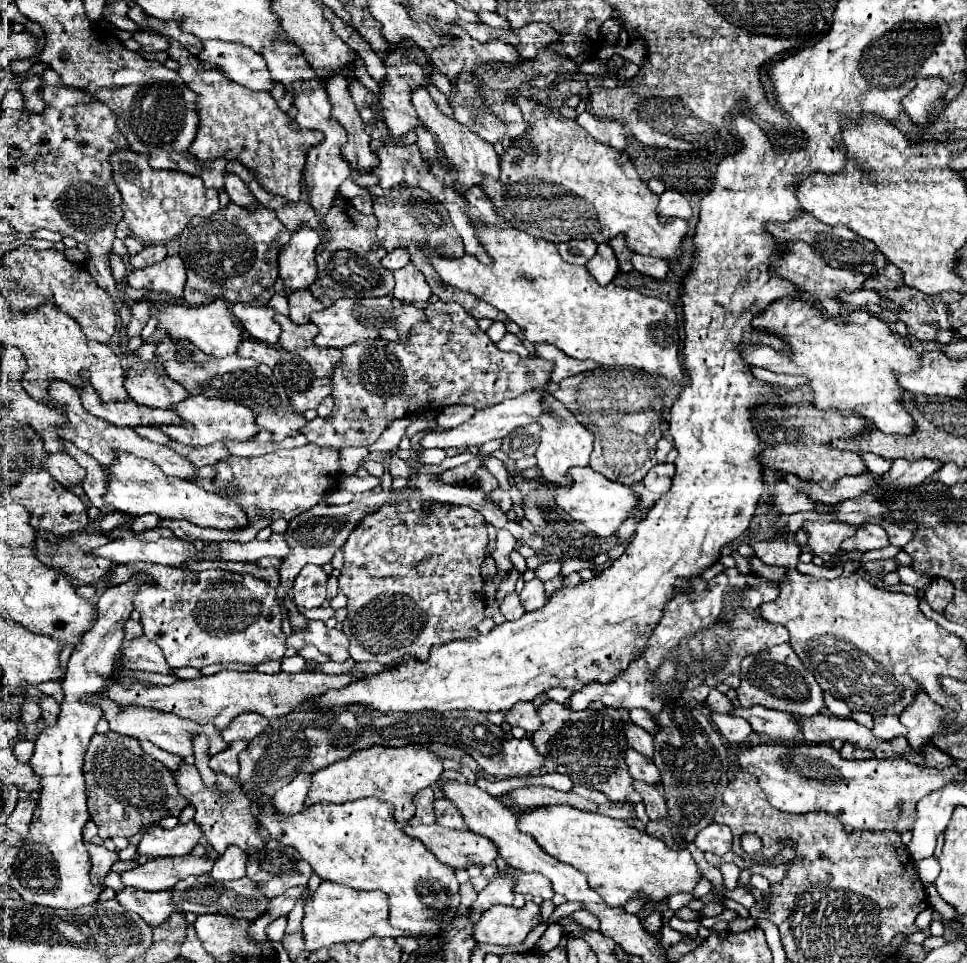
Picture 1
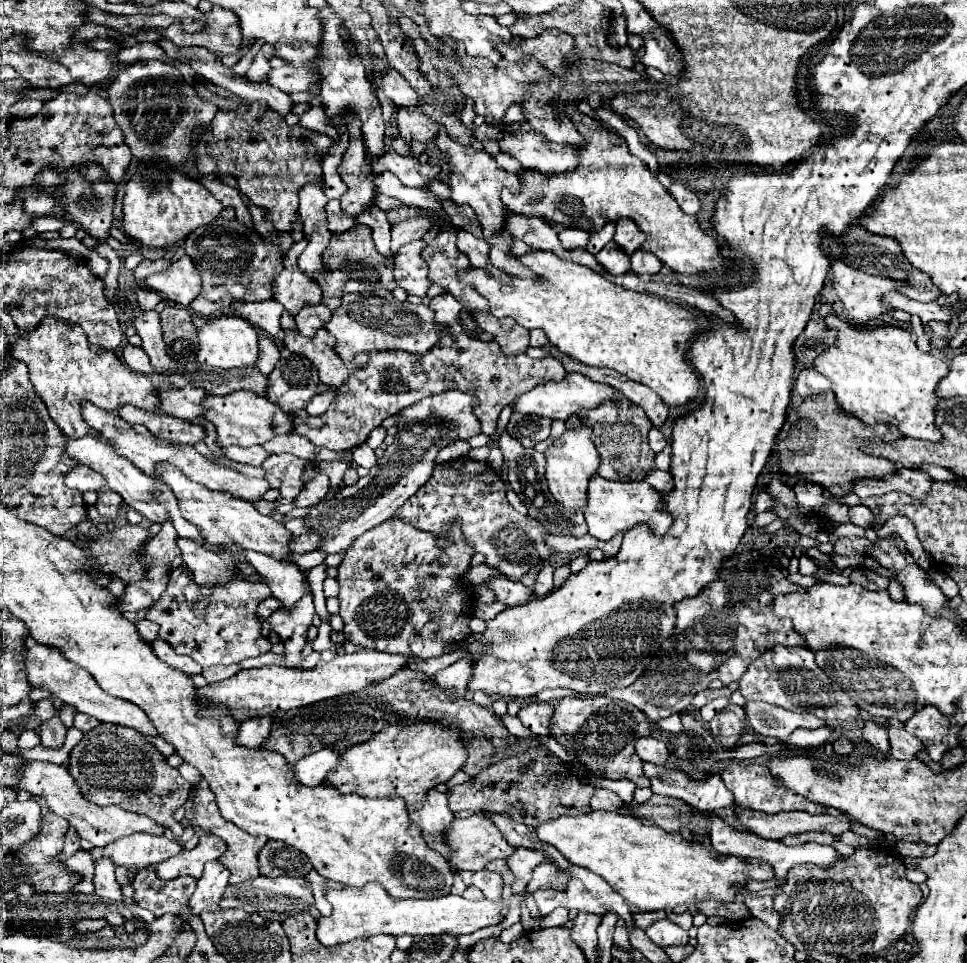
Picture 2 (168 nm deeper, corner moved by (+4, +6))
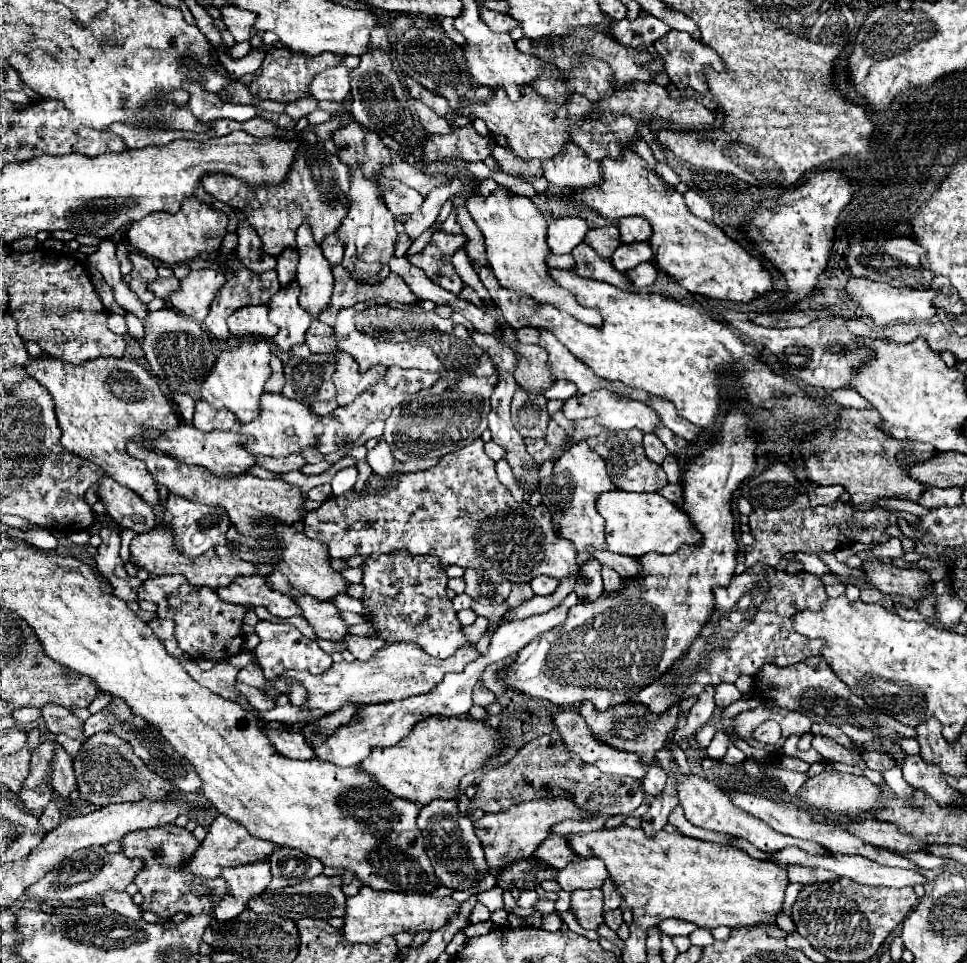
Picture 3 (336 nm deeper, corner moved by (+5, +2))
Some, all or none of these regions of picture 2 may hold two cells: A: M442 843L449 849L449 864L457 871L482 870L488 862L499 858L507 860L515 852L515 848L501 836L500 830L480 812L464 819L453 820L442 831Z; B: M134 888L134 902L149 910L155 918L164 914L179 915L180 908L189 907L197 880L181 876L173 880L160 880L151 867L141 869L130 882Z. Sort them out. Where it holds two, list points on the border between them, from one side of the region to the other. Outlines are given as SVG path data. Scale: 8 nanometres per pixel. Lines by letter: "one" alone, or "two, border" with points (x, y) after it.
A: one
B: one

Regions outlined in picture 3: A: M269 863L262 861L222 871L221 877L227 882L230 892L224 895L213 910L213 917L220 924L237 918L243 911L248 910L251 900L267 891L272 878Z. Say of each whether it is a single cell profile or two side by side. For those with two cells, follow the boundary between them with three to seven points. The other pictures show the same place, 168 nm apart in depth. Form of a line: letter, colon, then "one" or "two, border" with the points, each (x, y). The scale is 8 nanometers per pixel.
A: one

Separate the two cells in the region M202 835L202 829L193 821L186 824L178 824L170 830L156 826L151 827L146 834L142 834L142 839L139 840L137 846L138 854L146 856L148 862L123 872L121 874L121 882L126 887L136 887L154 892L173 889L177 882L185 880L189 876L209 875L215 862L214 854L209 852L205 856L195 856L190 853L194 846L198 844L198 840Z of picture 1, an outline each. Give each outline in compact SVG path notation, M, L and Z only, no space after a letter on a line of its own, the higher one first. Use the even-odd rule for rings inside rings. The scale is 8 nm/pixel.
M193 821L178 824L170 830L153 826L146 834L142 834L137 851L140 856L146 856L148 860L185 856L192 852L202 835L202 829Z
M210 852L205 856L190 853L147 861L137 868L123 872L121 882L126 887L136 887L149 892L173 889L177 882L189 876L209 875L215 856Z

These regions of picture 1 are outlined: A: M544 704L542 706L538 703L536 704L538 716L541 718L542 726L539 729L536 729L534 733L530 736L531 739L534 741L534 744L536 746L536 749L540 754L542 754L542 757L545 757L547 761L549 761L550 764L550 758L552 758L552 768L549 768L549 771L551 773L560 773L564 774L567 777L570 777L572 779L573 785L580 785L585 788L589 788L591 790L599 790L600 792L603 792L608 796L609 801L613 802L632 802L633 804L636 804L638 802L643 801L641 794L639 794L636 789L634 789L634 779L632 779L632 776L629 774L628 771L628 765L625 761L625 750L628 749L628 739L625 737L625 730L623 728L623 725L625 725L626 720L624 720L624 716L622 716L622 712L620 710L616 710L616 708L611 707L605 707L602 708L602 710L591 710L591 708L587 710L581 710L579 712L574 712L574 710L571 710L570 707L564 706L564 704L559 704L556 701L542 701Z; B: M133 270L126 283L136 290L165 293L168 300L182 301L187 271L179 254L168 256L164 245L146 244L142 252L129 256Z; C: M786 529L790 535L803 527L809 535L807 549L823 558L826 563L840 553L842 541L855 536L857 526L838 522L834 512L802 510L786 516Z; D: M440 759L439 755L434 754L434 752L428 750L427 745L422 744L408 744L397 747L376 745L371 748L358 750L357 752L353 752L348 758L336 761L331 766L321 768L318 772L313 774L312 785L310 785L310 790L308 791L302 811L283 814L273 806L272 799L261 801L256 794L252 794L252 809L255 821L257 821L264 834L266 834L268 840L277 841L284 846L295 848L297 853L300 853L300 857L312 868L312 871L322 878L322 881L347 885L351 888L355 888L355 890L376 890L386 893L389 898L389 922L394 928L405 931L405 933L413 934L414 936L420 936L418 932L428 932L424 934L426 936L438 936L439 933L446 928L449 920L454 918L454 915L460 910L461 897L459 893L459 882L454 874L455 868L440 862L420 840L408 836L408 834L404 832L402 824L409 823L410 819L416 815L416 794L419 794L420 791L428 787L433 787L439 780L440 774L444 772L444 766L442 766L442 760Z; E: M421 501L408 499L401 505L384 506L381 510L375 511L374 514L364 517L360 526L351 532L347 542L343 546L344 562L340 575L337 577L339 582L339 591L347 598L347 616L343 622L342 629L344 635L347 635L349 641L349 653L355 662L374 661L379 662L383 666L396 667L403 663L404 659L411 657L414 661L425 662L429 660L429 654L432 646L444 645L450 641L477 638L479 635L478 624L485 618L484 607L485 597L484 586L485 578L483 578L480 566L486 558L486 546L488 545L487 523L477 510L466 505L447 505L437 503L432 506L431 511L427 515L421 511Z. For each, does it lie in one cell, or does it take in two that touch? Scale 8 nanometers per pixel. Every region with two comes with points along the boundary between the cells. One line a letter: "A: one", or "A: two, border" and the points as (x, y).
A: one
B: two, border (166, 254), (162, 261), (133, 269)
C: two, border (838, 522), (806, 520), (802, 524), (803, 526)
D: two, border (305, 805), (321, 801), (341, 803), (375, 796), (392, 806), (394, 817), (401, 824)
E: one

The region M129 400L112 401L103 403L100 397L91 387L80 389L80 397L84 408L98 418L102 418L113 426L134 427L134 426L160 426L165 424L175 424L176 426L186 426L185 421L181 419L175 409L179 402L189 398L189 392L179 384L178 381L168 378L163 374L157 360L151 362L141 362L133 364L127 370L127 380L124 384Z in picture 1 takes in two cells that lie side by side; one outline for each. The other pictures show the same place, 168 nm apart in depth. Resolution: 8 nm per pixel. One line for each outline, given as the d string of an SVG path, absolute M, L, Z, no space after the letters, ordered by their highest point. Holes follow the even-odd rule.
M157 360L133 364L127 370L124 387L133 402L153 409L175 411L179 402L189 398L178 381L163 374Z
M91 387L80 389L80 397L84 408L98 418L102 418L113 426L134 427L134 426L160 426L175 424L186 426L176 411L160 410L141 406L133 400L112 401L103 403L100 397Z

